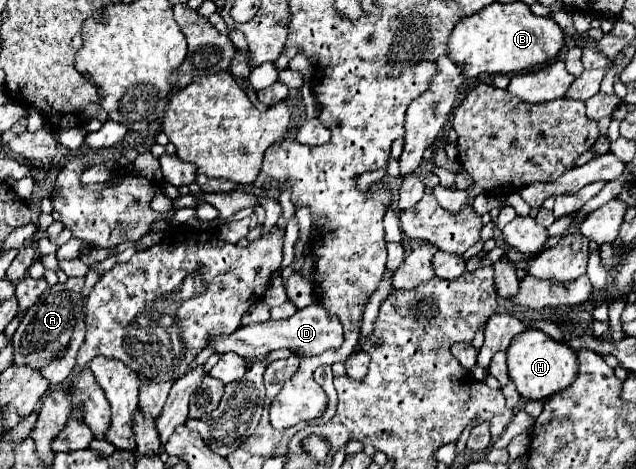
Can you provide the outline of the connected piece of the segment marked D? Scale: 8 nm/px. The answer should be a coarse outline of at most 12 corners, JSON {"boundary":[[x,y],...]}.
{"boundary":[[323,305],[211,339],[245,359],[291,349],[299,357],[343,345],[343,325]]}

